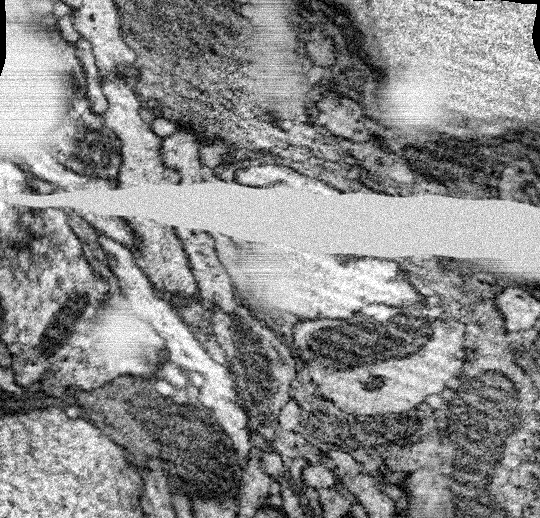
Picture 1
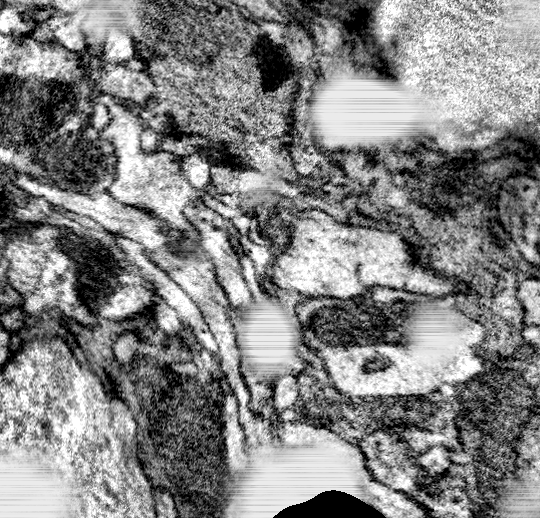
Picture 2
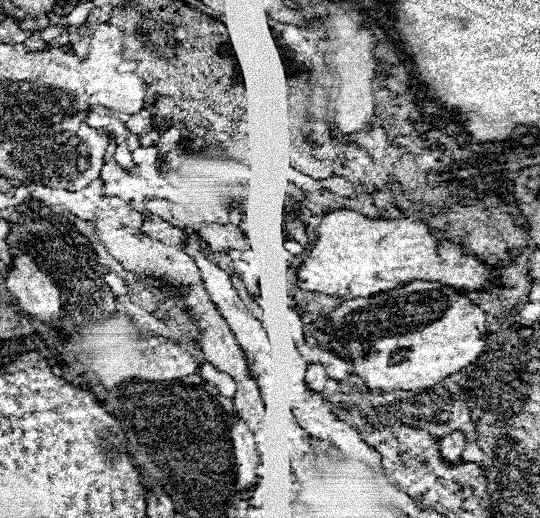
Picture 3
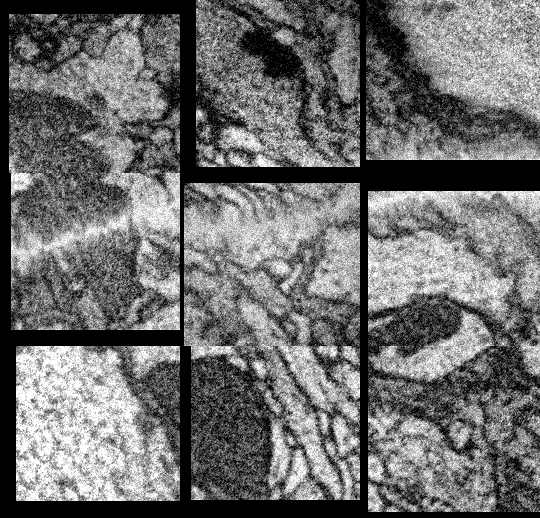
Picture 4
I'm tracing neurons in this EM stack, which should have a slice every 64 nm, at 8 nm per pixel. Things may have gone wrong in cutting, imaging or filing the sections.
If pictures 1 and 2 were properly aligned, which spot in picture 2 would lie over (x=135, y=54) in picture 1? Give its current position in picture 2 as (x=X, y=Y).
(x=137, y=64)

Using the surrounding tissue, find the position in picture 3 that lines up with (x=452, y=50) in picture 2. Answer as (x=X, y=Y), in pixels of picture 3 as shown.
(x=474, y=47)

